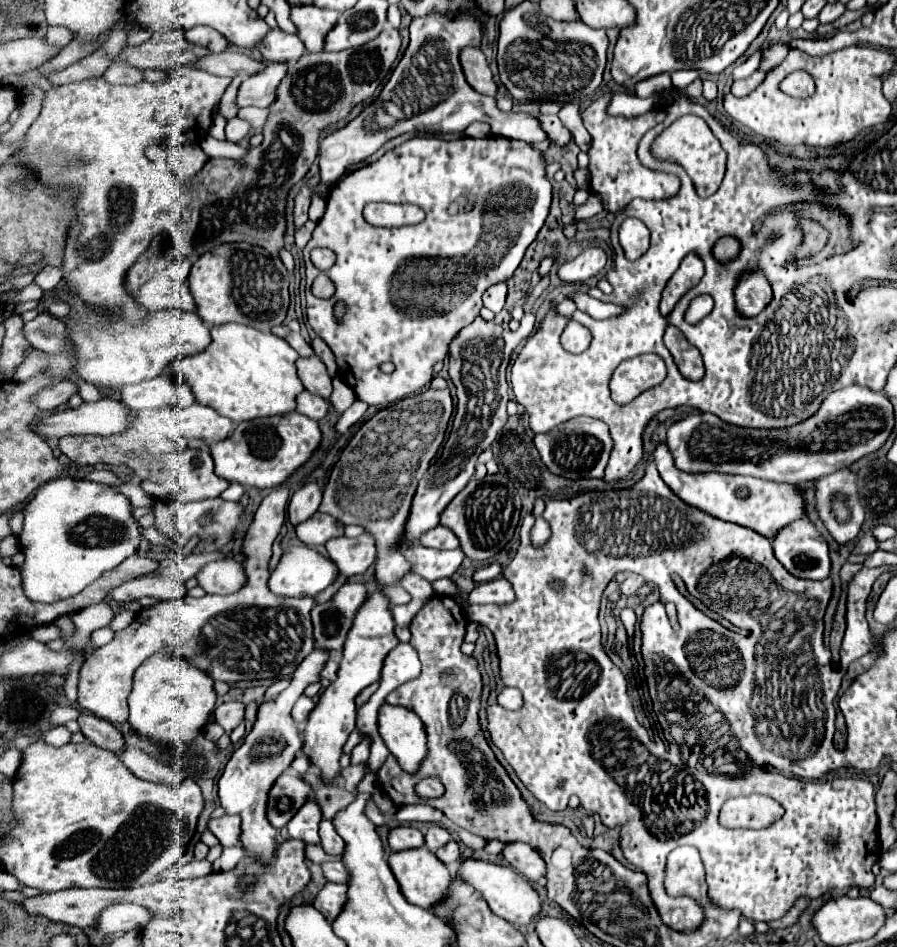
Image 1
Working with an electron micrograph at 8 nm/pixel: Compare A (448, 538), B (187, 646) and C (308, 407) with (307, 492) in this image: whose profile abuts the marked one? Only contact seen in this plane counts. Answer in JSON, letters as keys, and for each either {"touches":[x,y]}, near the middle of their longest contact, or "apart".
{"A":"apart","B":{"touches":[285,508]},"C":"apart"}

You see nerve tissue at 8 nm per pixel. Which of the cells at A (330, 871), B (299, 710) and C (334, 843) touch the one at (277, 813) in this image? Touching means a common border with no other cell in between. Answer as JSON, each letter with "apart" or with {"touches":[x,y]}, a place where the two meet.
{"A":"apart","B":"apart","C":"apart"}

